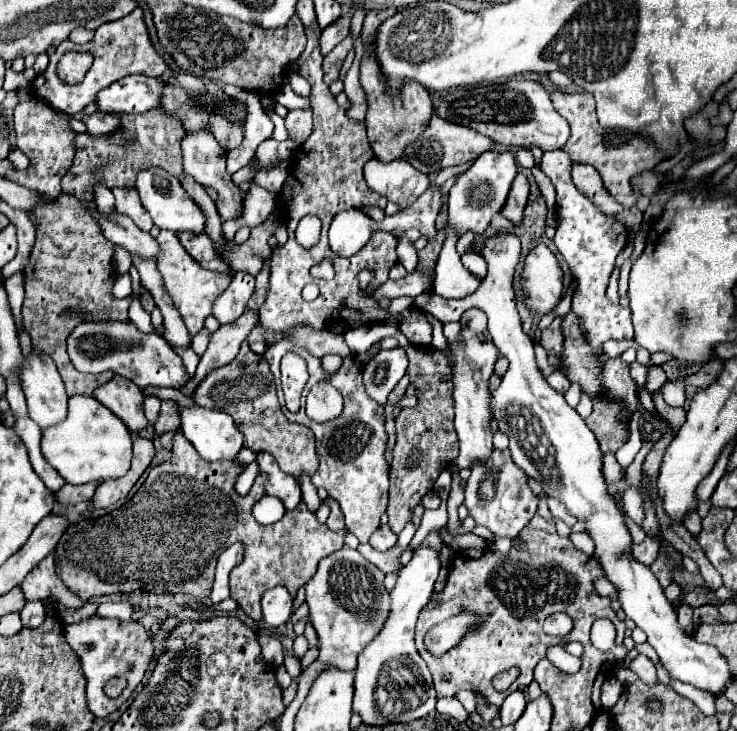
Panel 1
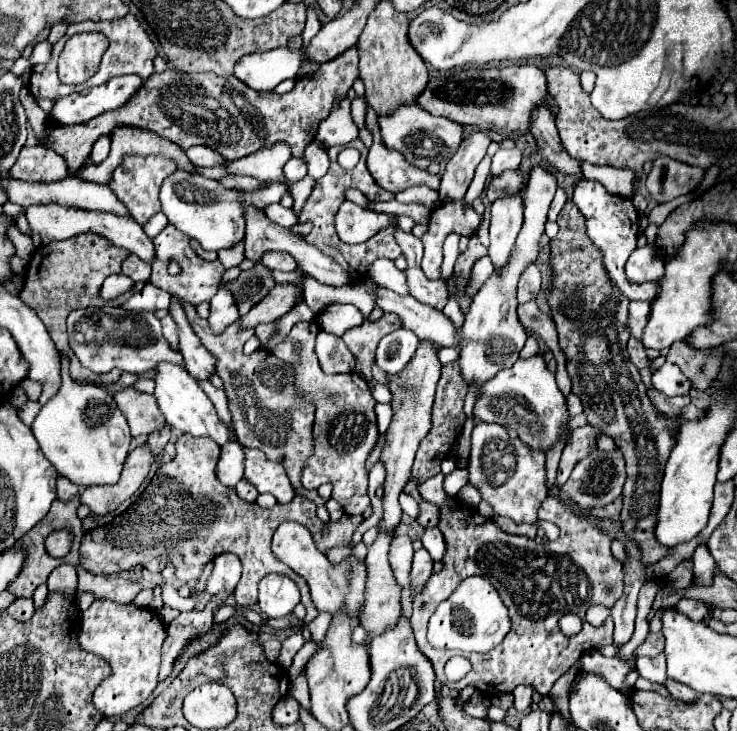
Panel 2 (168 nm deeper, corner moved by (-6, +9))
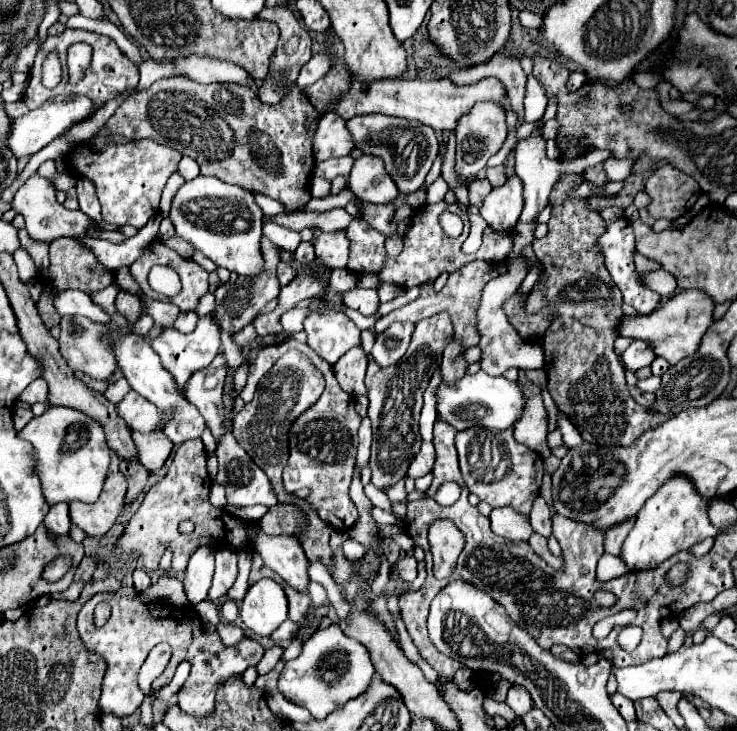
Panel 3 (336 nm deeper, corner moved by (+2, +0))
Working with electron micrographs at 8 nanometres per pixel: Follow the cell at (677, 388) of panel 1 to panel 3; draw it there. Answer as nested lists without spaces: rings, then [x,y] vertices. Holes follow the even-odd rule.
[[[650,375],[650,377],[646,377],[646,379],[638,379],[638,389],[640,391],[648,391],[648,393],[654,393],[658,387],[660,387],[660,377],[656,377],[656,375]]]

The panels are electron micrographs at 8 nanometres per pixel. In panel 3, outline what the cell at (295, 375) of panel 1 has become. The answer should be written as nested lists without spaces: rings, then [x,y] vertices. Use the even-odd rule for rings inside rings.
[[[350,224],[347,229],[347,237],[351,241],[351,249],[348,259],[348,269],[352,273],[378,273],[386,249],[384,249],[384,235],[368,224]]]

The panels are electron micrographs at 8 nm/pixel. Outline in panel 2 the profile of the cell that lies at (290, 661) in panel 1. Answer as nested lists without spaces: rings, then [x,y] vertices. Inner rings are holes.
[[[300,670],[300,674],[298,674],[298,678],[292,682],[292,686],[290,686],[290,694],[292,694],[292,698],[296,698],[304,708],[308,708],[308,684],[306,684],[306,672],[304,670]]]

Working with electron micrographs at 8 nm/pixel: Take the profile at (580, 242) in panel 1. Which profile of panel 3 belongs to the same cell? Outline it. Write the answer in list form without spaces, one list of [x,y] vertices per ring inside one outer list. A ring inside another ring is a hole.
[[[620,219],[620,221],[614,221],[610,225],[606,225],[606,233],[600,237],[600,247],[602,247],[602,253],[604,253],[604,259],[606,259],[606,267],[616,283],[616,287],[622,291],[624,295],[624,301],[628,305],[632,305],[638,313],[648,313],[648,311],[654,311],[661,302],[661,296],[653,291],[650,291],[644,283],[640,283],[640,273],[636,271],[634,267],[634,233],[632,229],[624,229],[624,223],[630,223],[628,219]]]

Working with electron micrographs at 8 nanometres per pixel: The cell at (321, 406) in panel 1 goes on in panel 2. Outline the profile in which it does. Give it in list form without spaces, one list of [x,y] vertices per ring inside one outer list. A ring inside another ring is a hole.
[[[320,330],[315,351],[320,366],[326,374],[354,372],[354,368],[356,368],[356,358],[348,350],[348,346],[342,342],[342,338],[338,338],[334,334],[328,334],[328,332]],[[334,360],[338,360],[338,362],[334,362]]]

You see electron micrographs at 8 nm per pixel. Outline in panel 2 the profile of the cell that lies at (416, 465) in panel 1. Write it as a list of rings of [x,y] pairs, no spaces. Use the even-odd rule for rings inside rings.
[[[456,362],[442,366],[442,376],[438,380],[438,390],[436,390],[436,398],[434,398],[434,406],[432,406],[432,428],[426,434],[426,438],[420,442],[420,448],[416,452],[414,466],[412,466],[410,480],[414,480],[416,484],[422,484],[428,478],[436,476],[440,472],[442,460],[452,454],[452,450],[458,442],[458,436],[464,428],[464,422],[466,422],[466,414],[464,414],[466,392],[468,392],[468,386],[460,378],[460,370],[456,370]]]

